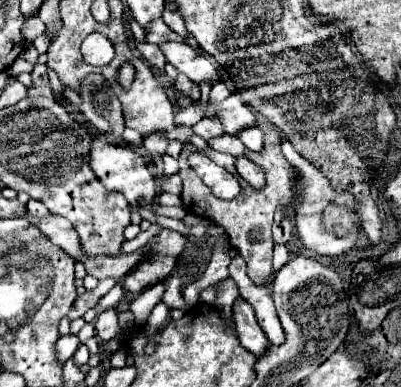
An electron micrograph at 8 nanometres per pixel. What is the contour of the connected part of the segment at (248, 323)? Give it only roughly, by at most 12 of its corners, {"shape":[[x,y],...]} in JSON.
{"shape":[[247,299],[233,305],[235,331],[241,345],[255,357],[269,341]]}

